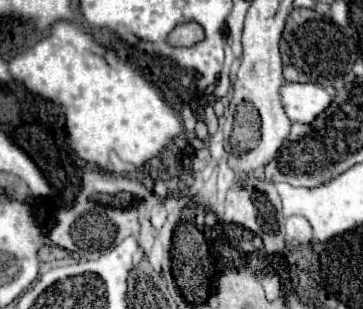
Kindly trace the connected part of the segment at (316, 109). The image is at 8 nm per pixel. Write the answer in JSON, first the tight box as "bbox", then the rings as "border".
{"bbox":[280,82,332,124],"border":[[[286,82],[280,90],[284,110],[292,122],[312,124],[332,102],[332,94],[316,84]]]}

